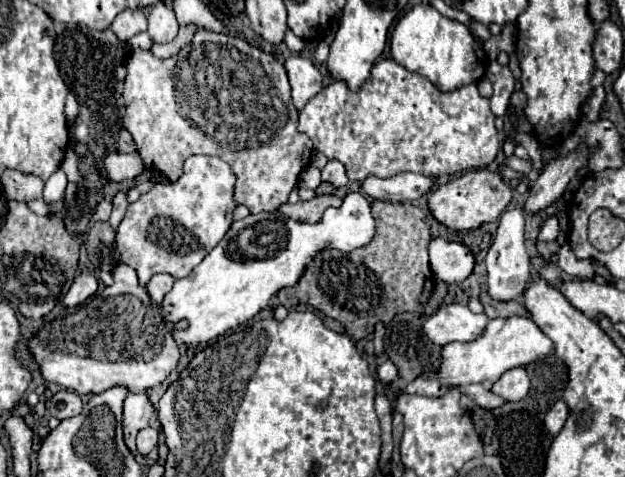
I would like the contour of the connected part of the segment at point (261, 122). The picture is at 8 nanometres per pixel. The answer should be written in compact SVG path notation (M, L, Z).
M199 29L189 45L169 59L159 59L151 51L135 49L125 63L125 117L123 127L133 135L137 153L147 169L165 173L171 181L183 175L187 157L193 155L217 155L225 159L237 181L233 199L237 205L245 205L251 213L277 211L287 203L289 193L297 187L301 171L309 165L313 143L297 129L299 111L291 99L291 87L287 71L273 59L241 37L211 33Z

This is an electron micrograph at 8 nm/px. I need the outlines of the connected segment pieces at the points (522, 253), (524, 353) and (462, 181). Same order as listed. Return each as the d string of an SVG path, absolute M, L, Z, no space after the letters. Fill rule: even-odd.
M511 209L511 211L505 211L501 215L493 245L487 251L487 259L485 259L487 273L489 273L489 295L493 299L511 301L511 299L519 297L529 283L531 271L529 271L529 255L527 255L525 243L523 243L523 231L525 231L523 209Z
M507 317L507 319L491 319L485 335L473 343L449 343L443 347L443 367L439 373L423 375L435 377L443 385L469 385L481 383L485 379L497 381L507 369L523 367L535 361L543 361L555 351L553 341L529 319L529 317Z
M489 169L467 171L459 179L451 179L449 183L437 187L429 195L429 209L437 221L455 231L469 231L483 223L495 221L511 201L511 187L499 177L499 173Z

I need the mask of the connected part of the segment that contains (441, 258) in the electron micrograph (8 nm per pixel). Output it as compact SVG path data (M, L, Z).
M435 237L429 241L431 271L439 281L461 283L475 269L475 253L459 241Z

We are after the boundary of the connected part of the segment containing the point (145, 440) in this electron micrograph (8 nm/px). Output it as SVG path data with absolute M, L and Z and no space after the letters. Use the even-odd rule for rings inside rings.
M153 427L141 429L139 435L137 435L137 451L139 451L139 455L147 455L149 451L153 451L157 447L157 437L159 437L157 429L153 429Z

